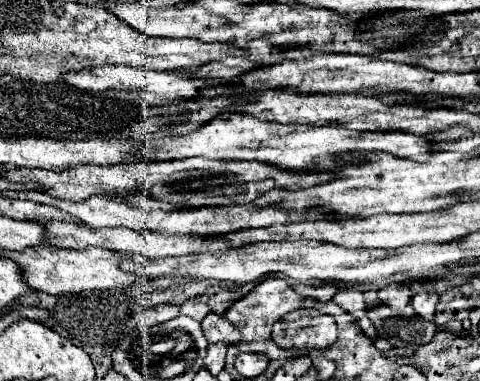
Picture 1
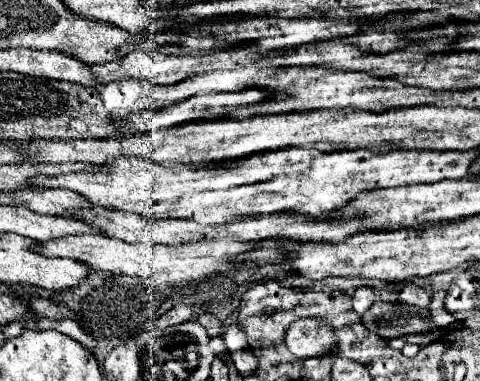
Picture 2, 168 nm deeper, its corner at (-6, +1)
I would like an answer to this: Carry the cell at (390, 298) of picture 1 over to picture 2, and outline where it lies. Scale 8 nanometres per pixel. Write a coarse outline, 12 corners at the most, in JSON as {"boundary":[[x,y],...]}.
{"boundary":[[405,283],[399,303],[429,307],[429,295],[415,283]]}

